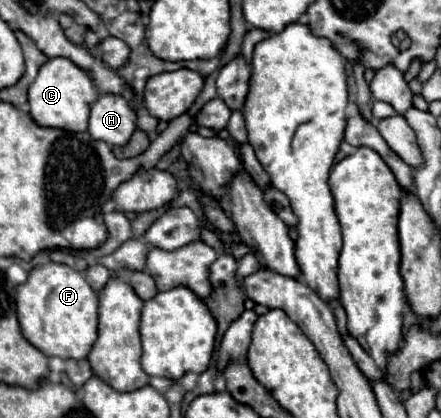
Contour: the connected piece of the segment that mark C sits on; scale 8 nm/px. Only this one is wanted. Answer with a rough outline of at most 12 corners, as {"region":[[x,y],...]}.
{"region":[[53,57],[29,89],[41,127],[87,131],[99,91],[85,69]]}

